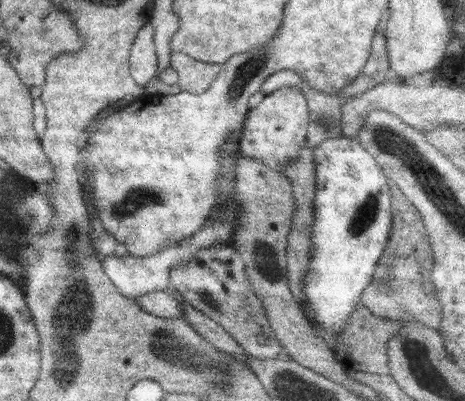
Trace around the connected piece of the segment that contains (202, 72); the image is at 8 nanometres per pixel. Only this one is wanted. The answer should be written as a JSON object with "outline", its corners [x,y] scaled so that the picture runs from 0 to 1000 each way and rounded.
{"outline":[[[370,127],[366,165],[383,182],[381,209],[391,227],[430,234],[456,212],[480,160],[434,155],[394,130]]]}

